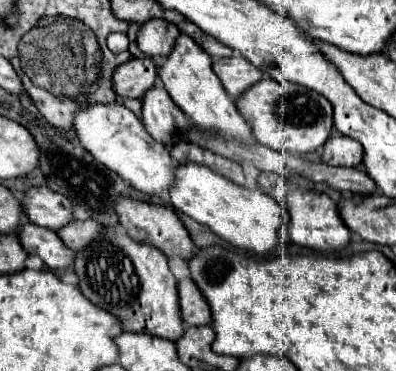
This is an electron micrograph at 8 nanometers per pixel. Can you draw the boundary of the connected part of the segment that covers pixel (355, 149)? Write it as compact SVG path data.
M332 137L324 145L322 159L328 165L362 167L362 145L358 145L358 141L348 137Z

